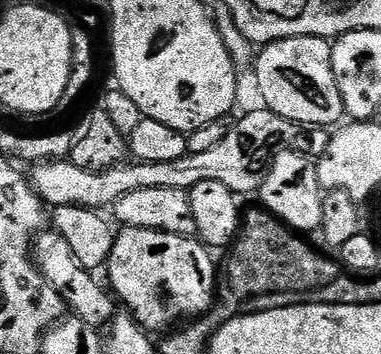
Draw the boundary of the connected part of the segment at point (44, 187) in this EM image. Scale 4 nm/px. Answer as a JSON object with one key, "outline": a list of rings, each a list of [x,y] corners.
{"outline":[[[259,111],[237,119],[230,134],[203,154],[188,151],[182,158],[174,158],[174,162],[121,162],[105,172],[82,170],[82,166],[74,166],[68,158],[45,160],[33,167],[36,169],[30,172],[30,183],[45,205],[81,204],[84,208],[97,210],[111,209],[122,194],[131,194],[134,190],[191,190],[198,186],[198,182],[222,182],[222,186],[231,192],[256,194],[264,185],[266,174],[277,154],[295,152],[301,147],[302,132],[301,125],[273,112]]]}

